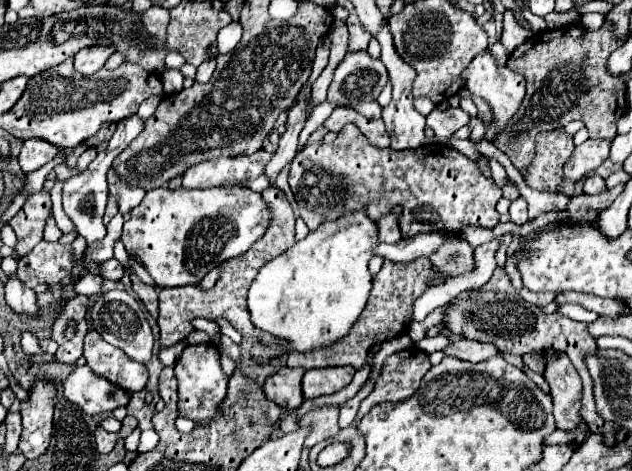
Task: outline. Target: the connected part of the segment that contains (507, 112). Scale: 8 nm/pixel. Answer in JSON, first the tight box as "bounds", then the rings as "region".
{"bounds":[464,49,526,143],"region":[[[488,49],[484,53],[480,53],[478,57],[474,57],[474,61],[468,65],[464,77],[466,77],[466,89],[472,95],[482,97],[492,109],[492,121],[486,123],[486,139],[490,143],[494,143],[498,133],[502,133],[506,129],[506,125],[510,123],[510,119],[518,111],[518,107],[526,95],[526,79],[520,73],[510,71],[508,67],[498,67],[498,63],[492,59]]]}

